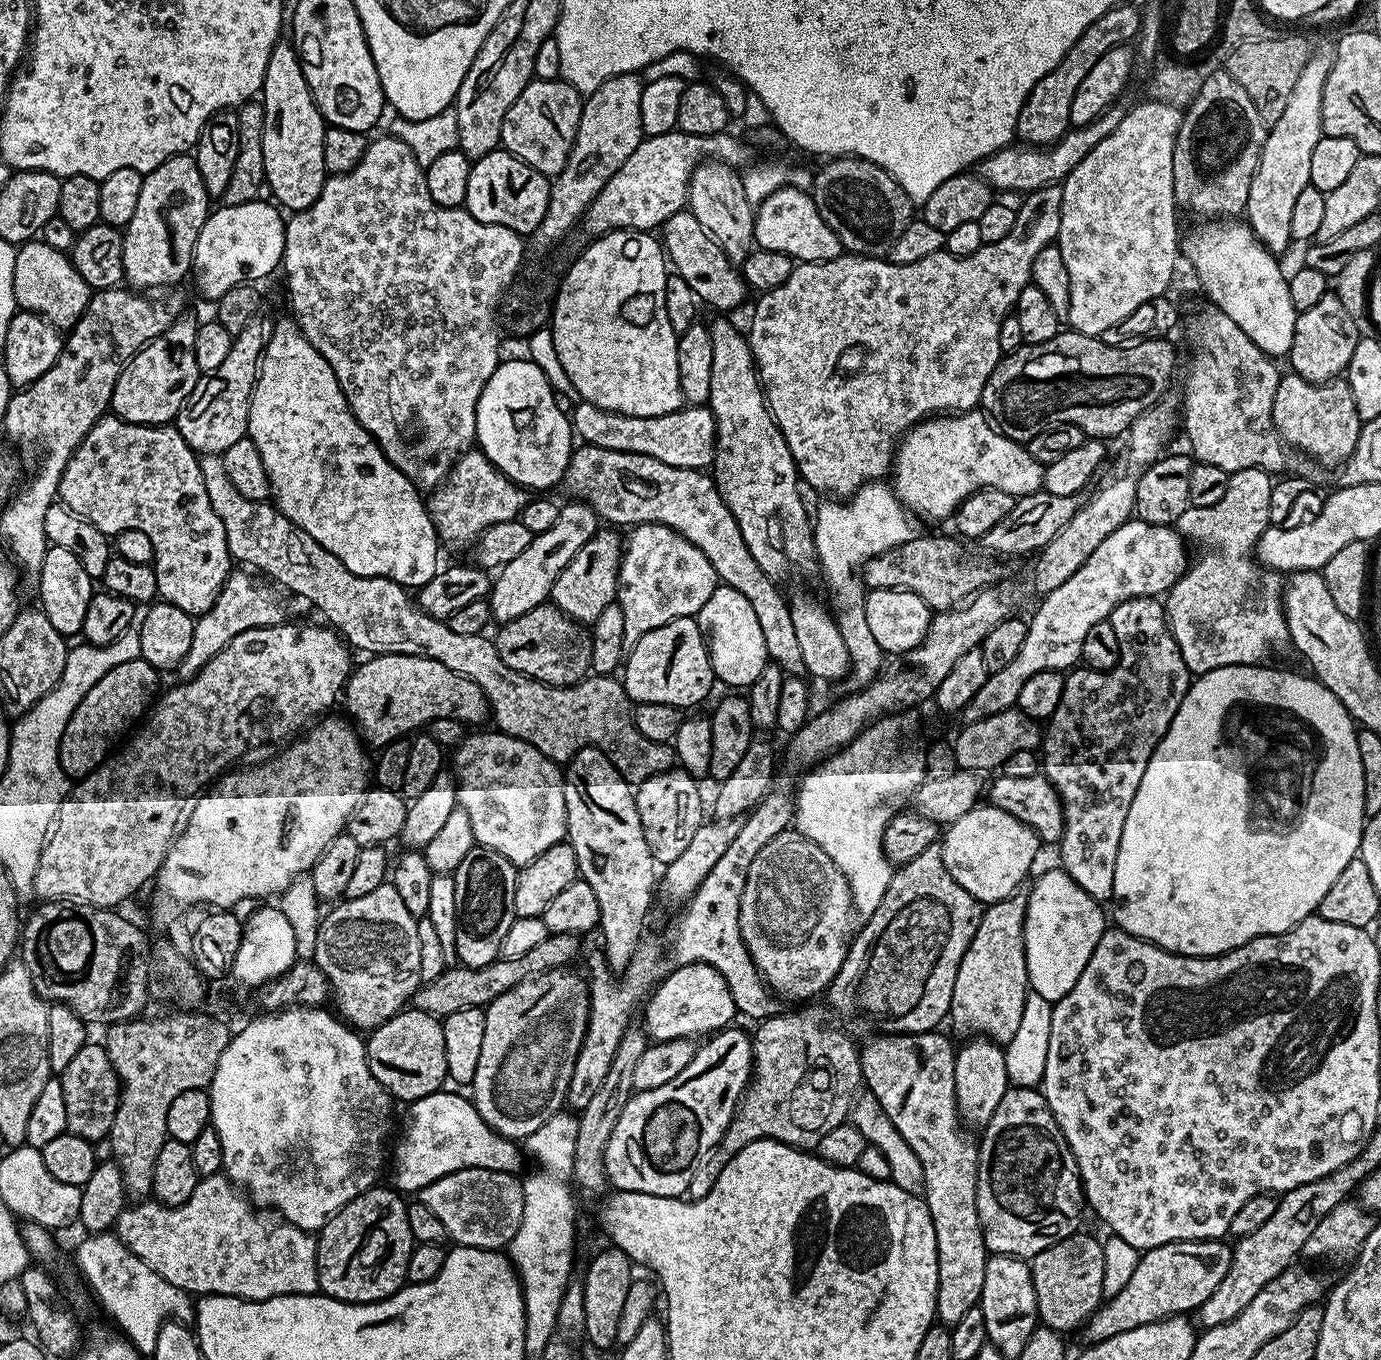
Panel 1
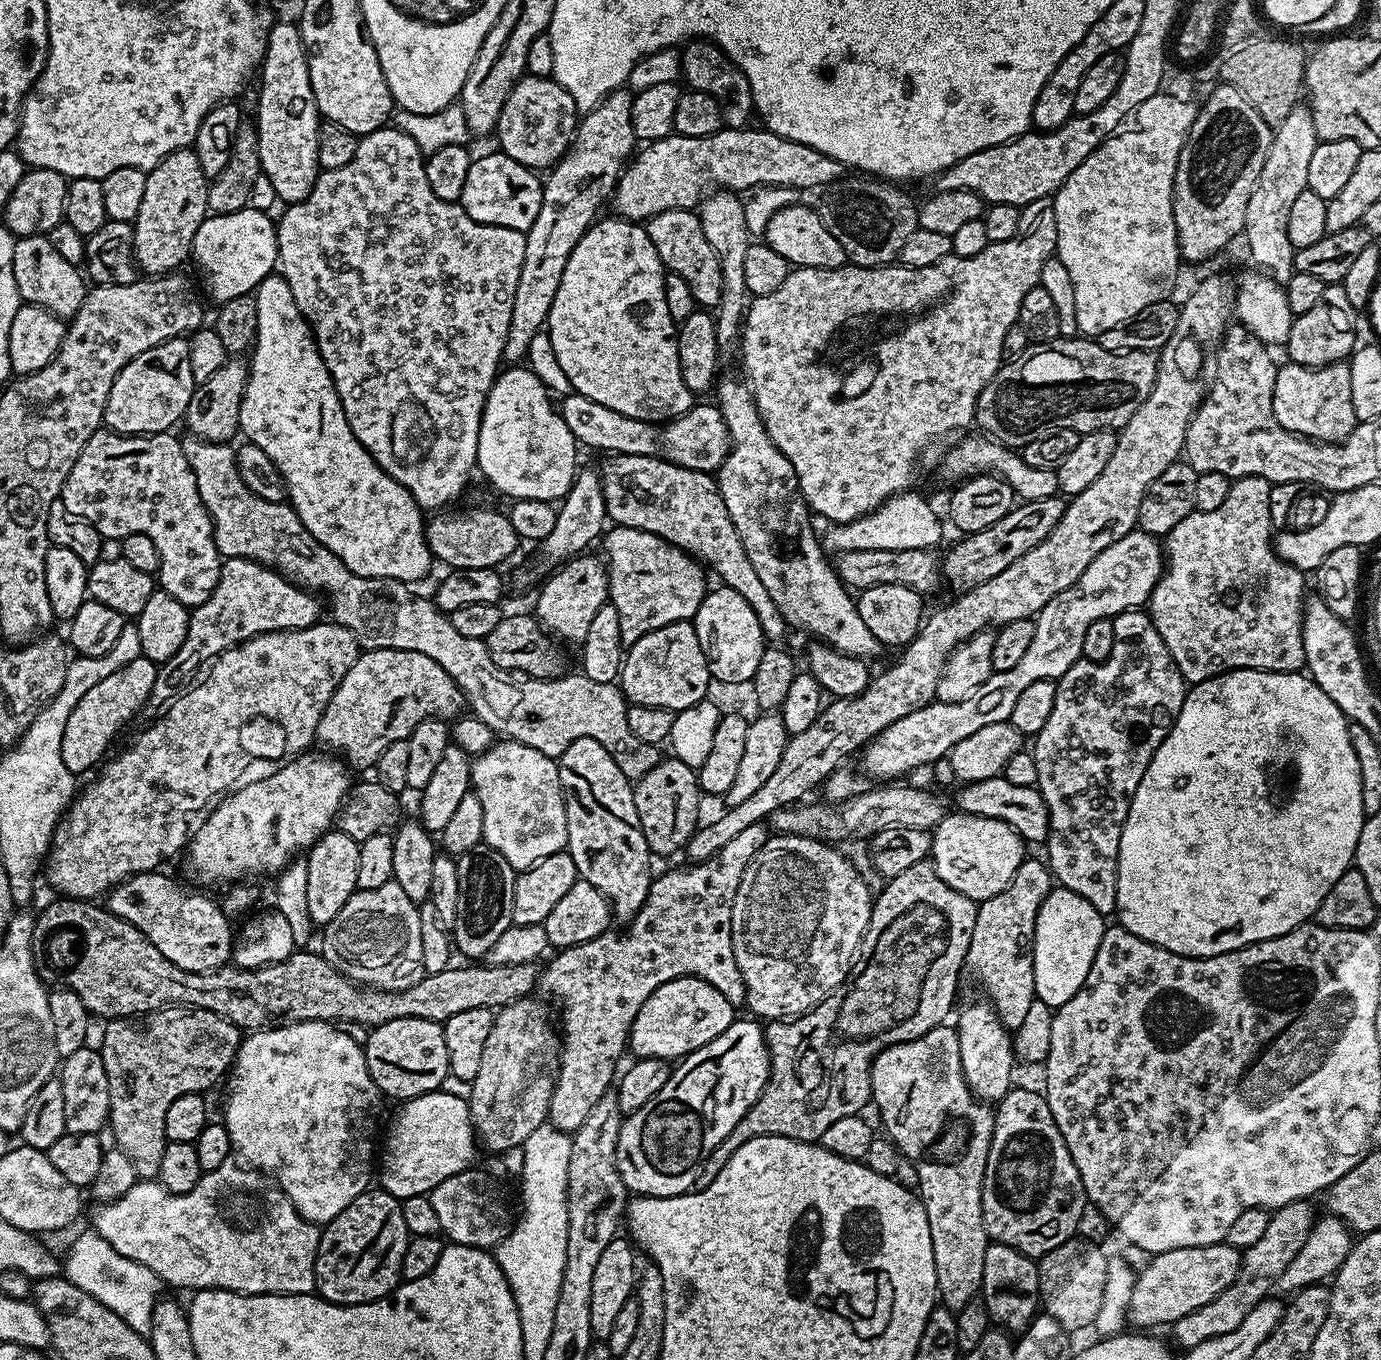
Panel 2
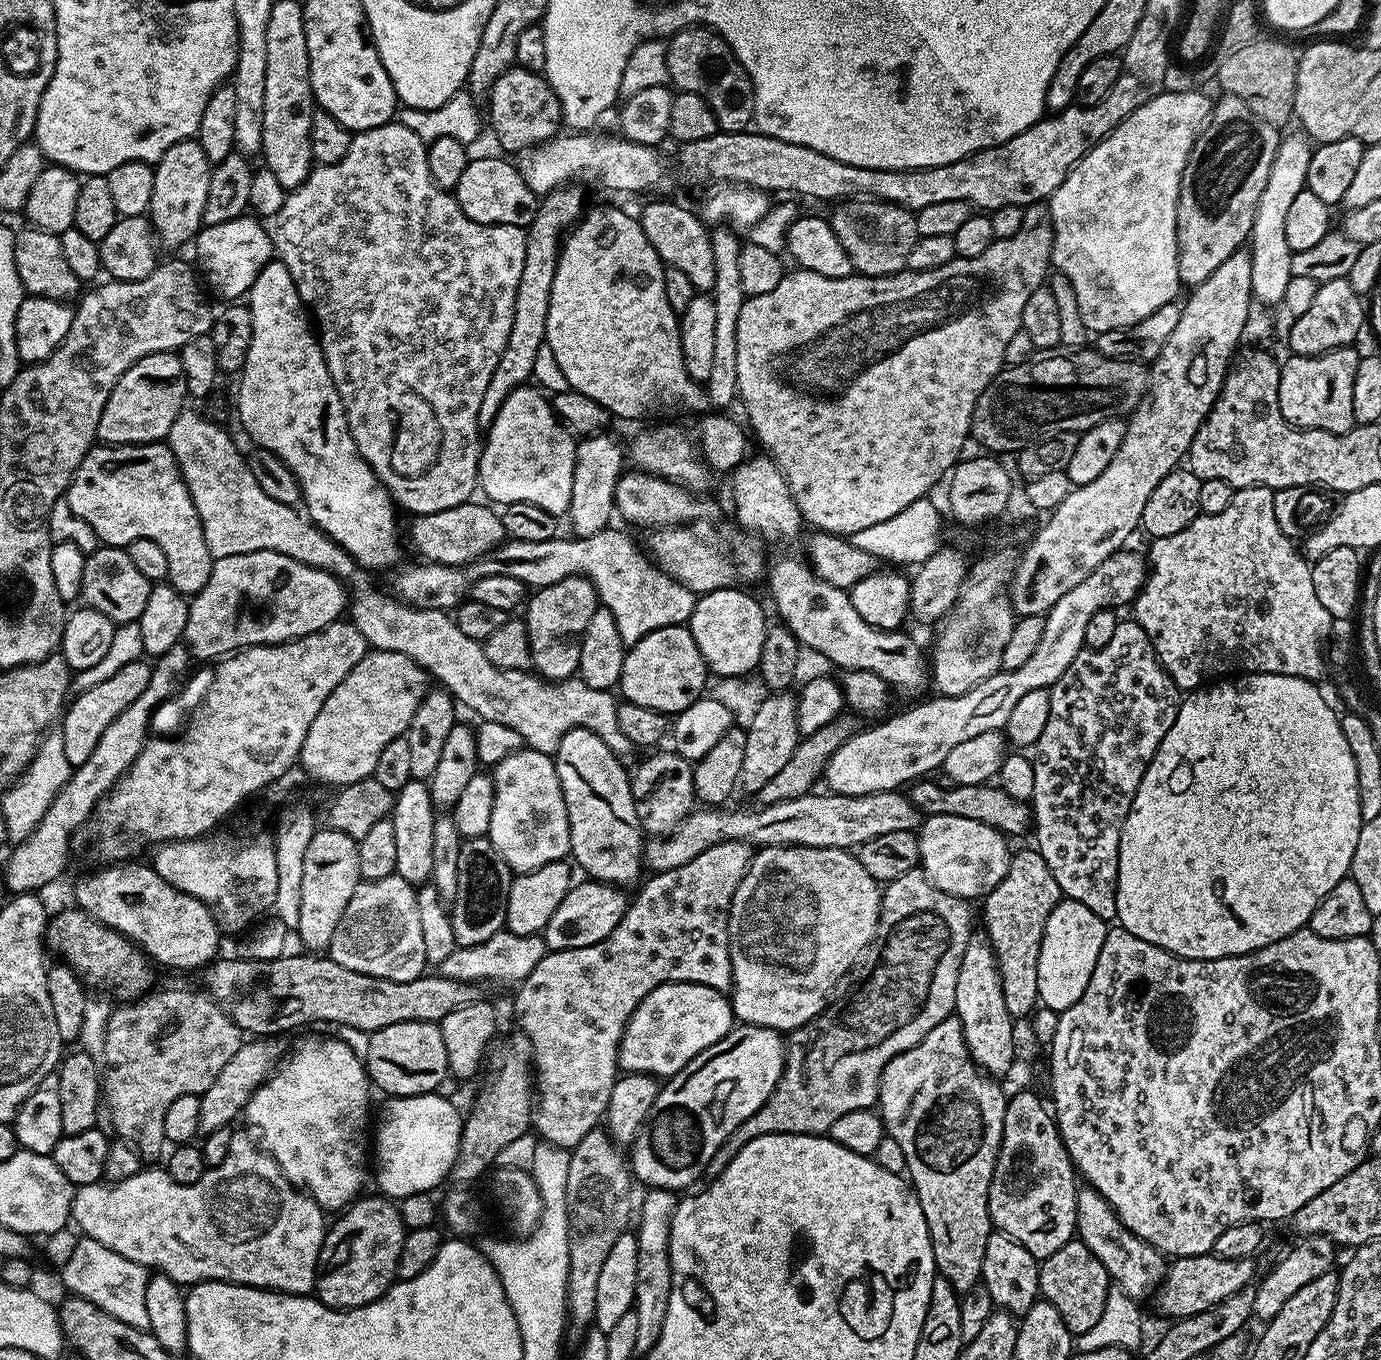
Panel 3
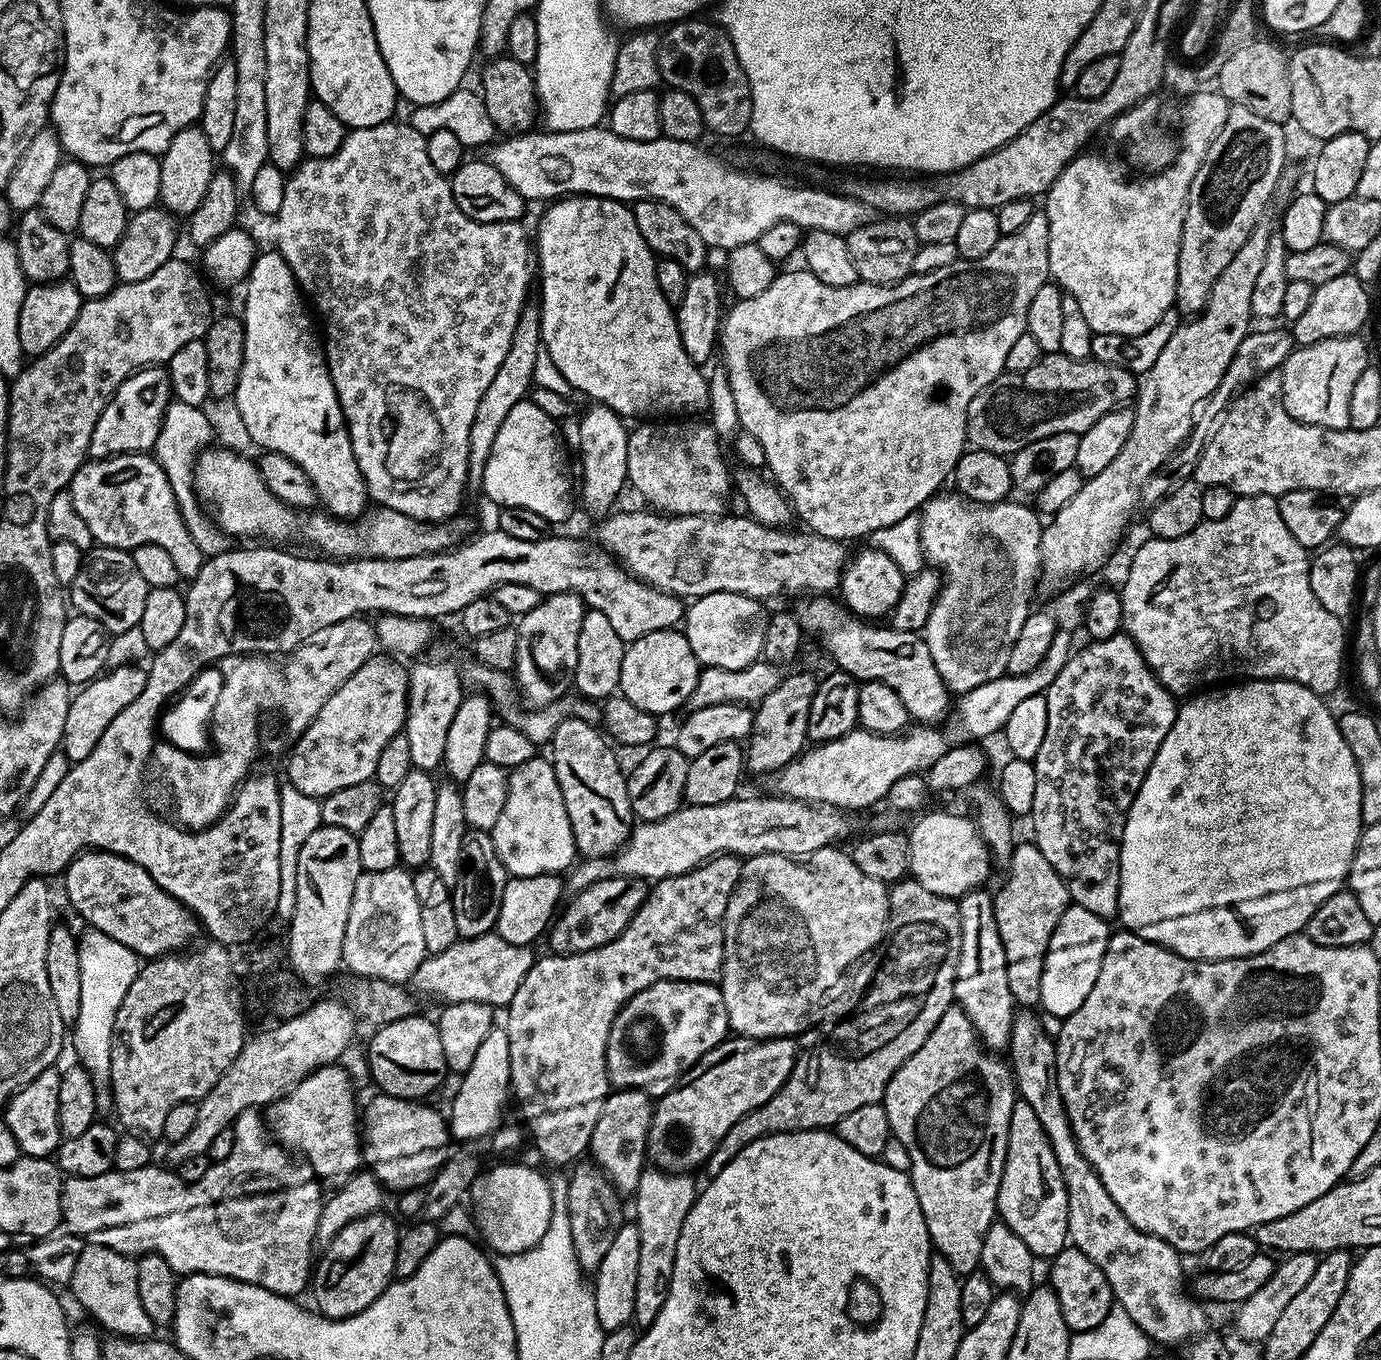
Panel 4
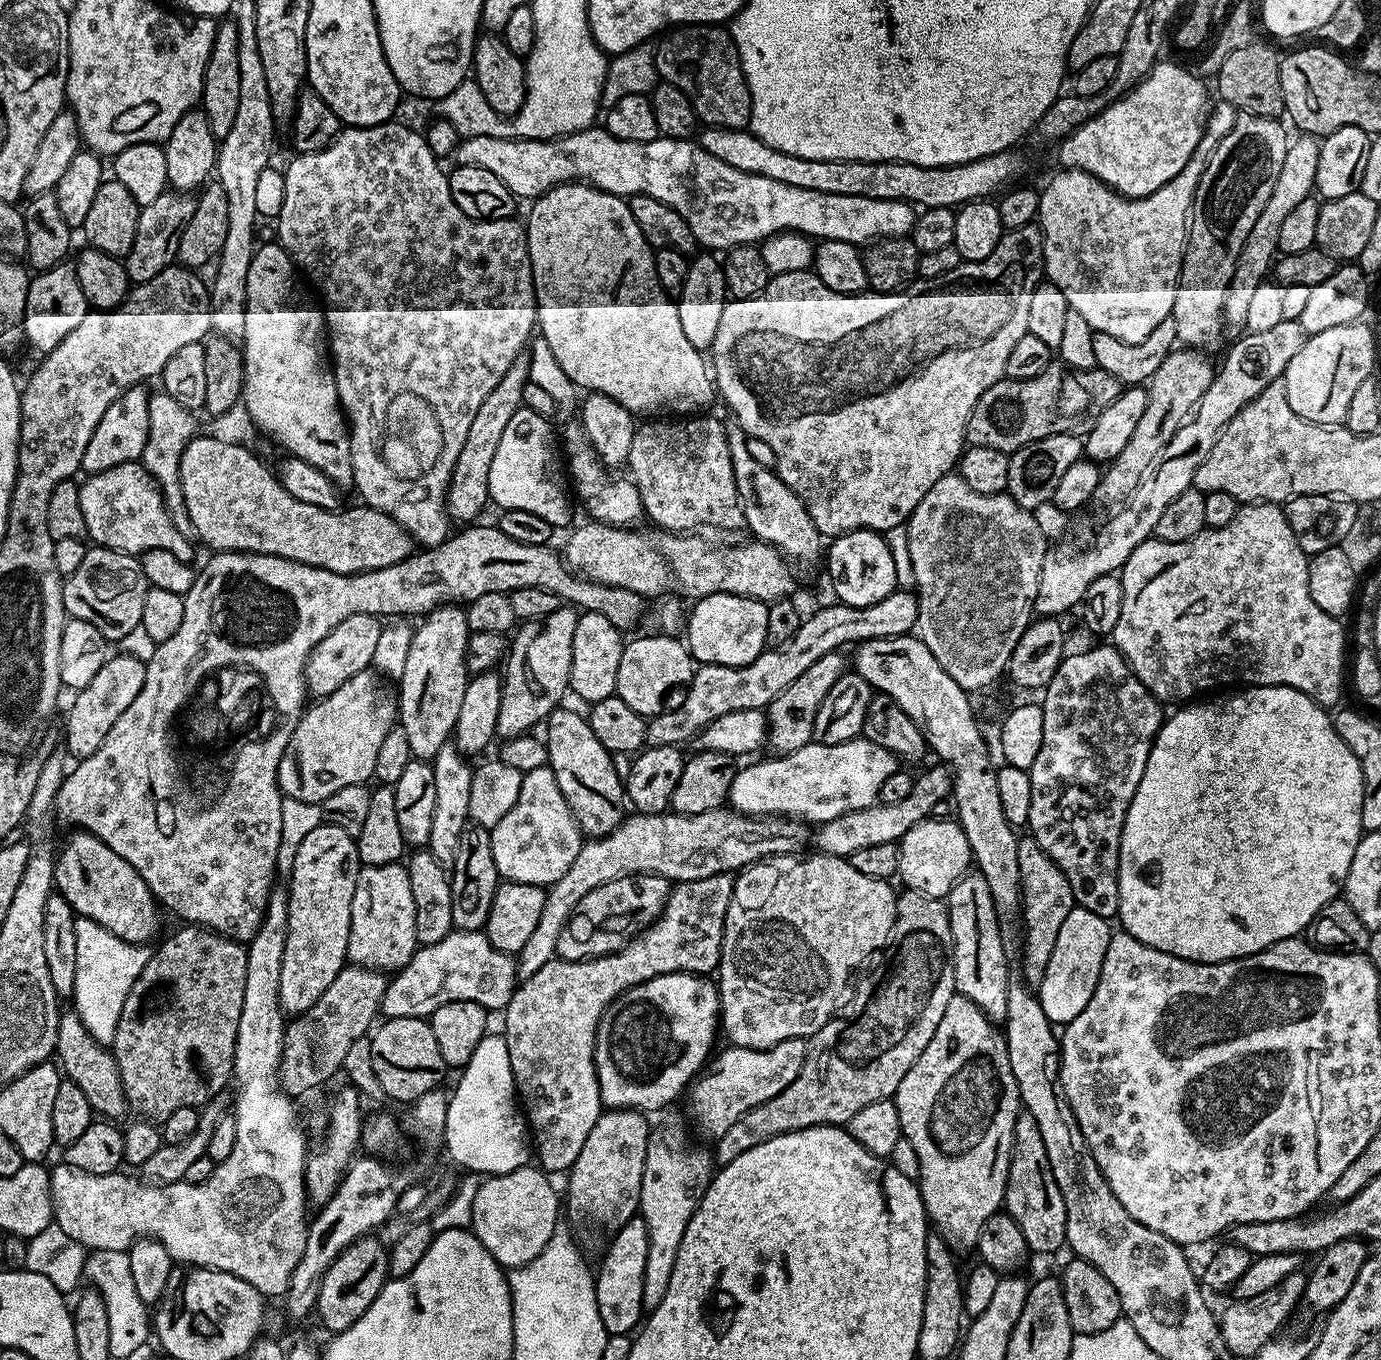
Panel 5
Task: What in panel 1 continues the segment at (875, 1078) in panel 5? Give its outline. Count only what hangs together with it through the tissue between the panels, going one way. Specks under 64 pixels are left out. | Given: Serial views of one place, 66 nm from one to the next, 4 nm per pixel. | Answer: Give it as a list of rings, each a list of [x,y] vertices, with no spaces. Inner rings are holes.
[[[939,847],[922,850],[918,858],[899,865],[893,871],[886,894],[882,894],[882,902],[878,902],[874,914],[870,914],[851,937],[846,958],[828,985],[826,996],[832,999],[838,1011],[873,1024],[880,1034],[939,1029],[940,1019],[943,1016],[945,1019],[951,1013],[954,978],[958,978],[962,954],[966,954],[966,946],[970,946],[978,930],[984,909],[985,905],[966,894],[966,890],[962,890],[962,886],[950,878],[950,870],[946,870],[942,862]],[[777,1014],[768,1016],[755,1025],[756,1032],[751,1033],[752,1038],[752,1078],[748,1081],[744,1095],[740,1097],[740,1105],[732,1115],[732,1121],[722,1134],[720,1143],[710,1150],[710,1154],[698,1166],[694,1178],[690,1178],[687,1195],[693,1200],[710,1194],[718,1174],[750,1142],[759,1140],[777,1140],[789,1144],[791,1148],[801,1150],[815,1149],[818,1142],[822,1142],[825,1134],[830,1134],[834,1126],[845,1123],[849,1119],[852,1106],[858,1099],[862,1088],[860,1074],[860,1057],[858,1044],[855,1044],[840,1028],[820,1028],[820,1024],[812,1016],[796,1016],[791,1020],[788,1016]]]

